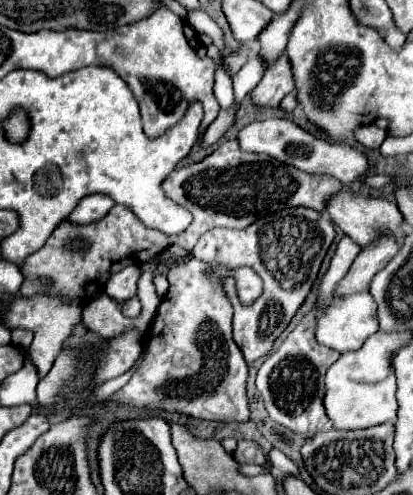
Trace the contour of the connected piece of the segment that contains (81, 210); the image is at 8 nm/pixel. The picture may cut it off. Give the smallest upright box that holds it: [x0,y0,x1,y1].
[68,193,114,223]

